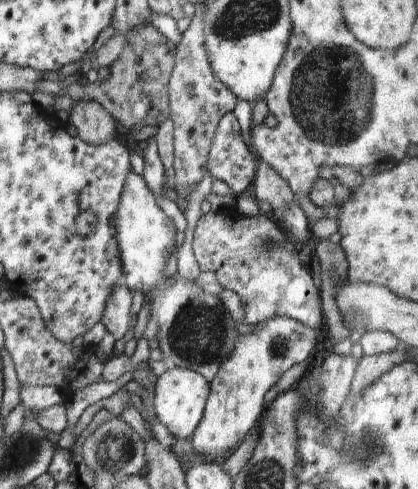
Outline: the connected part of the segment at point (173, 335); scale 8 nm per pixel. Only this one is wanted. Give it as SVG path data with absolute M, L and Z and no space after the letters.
M133 171L126 174L126 184L118 202L114 218L116 240L122 258L122 282L129 290L141 292L150 302L150 318L158 323L159 348L173 365L198 372L210 383L220 366L234 352L240 334L236 320L228 314L219 296L207 297L203 289L179 275L165 276L166 262L181 243L181 236L172 218L156 203L154 194L146 185L143 176Z

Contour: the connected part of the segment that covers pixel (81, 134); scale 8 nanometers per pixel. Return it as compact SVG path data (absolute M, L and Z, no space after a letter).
M82 98L76 102L69 122L76 127L78 137L90 145L100 146L116 136L116 120L97 101Z

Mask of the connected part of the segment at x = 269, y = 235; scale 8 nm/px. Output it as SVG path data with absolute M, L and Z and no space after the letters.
M210 211L208 214L200 216L200 220L198 220L198 226L196 226L196 230L194 230L192 250L194 250L194 256L196 257L196 262L198 262L198 266L200 266L201 272L214 272L216 278L218 279L218 284L220 284L222 288L236 292L236 294L240 296L240 300L244 302L244 325L248 324L250 326L254 326L258 323L266 322L266 320L270 320L270 318L274 318L276 315L283 315L318 331L318 329L322 328L321 326L325 320L322 298L320 298L320 290L317 289L314 284L310 268L304 268L302 267L302 264L300 264L298 251L291 243L287 241L287 236L285 233L286 231L271 215L258 214L257 216L245 216L242 214L236 214L235 216L228 218L228 216L224 216L224 214L216 214Z

